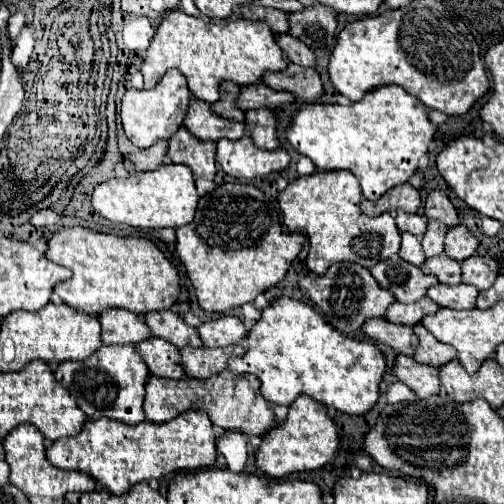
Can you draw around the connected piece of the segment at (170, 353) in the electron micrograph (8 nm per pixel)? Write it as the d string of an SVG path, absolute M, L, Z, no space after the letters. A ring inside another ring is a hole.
M150 338L146 342L140 342L136 350L140 352L154 376L170 380L182 380L186 376L180 360L180 348L172 346L170 342L162 338Z

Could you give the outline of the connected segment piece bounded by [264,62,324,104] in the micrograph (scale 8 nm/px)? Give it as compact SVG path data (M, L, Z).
M288 64L284 72L270 72L264 76L264 84L274 90L288 90L296 94L302 102L316 102L324 94L324 86L320 80L320 74L314 68L304 68L298 64Z

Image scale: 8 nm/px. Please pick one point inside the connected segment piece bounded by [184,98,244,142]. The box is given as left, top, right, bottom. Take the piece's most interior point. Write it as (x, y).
(202, 123)

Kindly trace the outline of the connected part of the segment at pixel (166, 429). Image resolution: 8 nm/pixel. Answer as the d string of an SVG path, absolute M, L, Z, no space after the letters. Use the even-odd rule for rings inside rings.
M188 410L176 416L172 422L164 424L140 422L136 426L128 426L118 420L100 418L100 420L88 420L78 436L66 436L52 442L46 450L46 456L54 466L62 470L84 470L92 474L92 478L96 478L102 486L106 486L112 494L124 494L138 482L146 482L152 478L160 480L172 472L210 468L216 462L216 434L208 414L202 410Z

